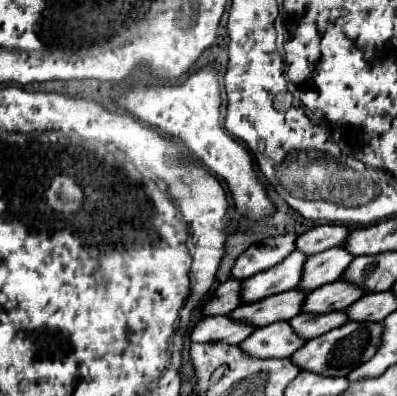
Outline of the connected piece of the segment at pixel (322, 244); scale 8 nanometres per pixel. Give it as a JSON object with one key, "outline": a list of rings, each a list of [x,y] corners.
{"outline":[[[342,224],[314,226],[312,230],[308,230],[302,236],[298,236],[296,250],[302,250],[308,256],[324,252],[328,248],[342,246],[346,242],[346,238],[350,236],[350,232],[352,232],[352,228],[350,226],[342,226]]]}

